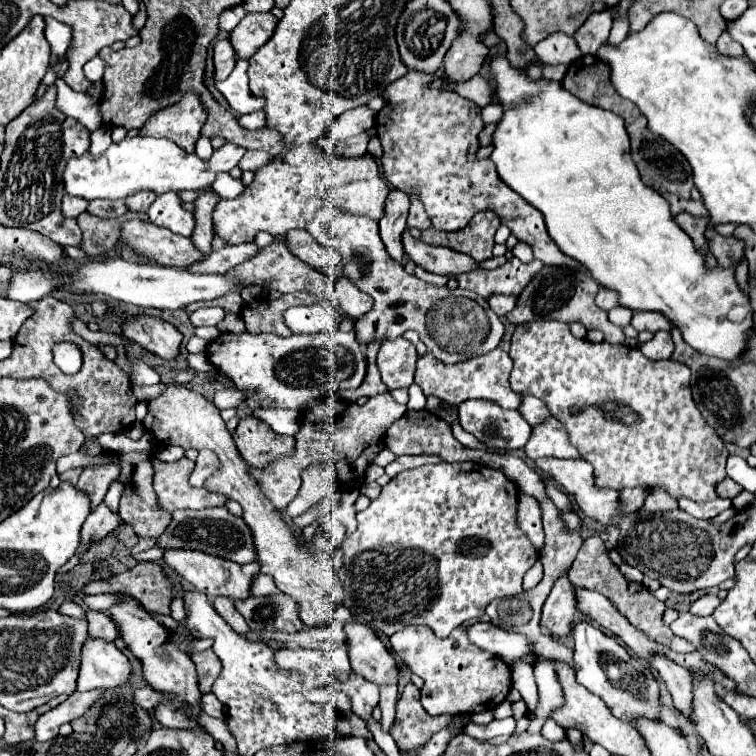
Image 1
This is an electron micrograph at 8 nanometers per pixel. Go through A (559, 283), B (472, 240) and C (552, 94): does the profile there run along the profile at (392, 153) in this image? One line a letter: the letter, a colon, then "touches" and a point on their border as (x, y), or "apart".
A: touches (562, 265)
B: touches (471, 219)
C: touches (536, 209)

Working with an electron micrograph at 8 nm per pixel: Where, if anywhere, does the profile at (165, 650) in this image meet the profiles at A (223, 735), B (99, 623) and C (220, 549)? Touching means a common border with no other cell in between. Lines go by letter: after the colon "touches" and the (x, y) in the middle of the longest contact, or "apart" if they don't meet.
A: touches (197, 719)
B: touches (113, 622)
C: apart

